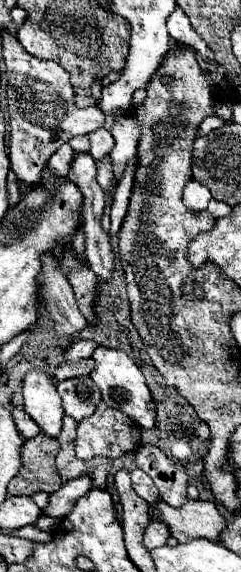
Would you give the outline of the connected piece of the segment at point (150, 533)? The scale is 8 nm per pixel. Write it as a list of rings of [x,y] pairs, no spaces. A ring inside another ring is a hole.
[[[153,519],[153,521],[147,525],[145,533],[143,533],[143,545],[145,545],[149,551],[153,551],[155,547],[165,545],[169,537],[171,537],[171,535],[169,535],[169,529],[165,527],[165,523],[159,523],[159,521]]]

